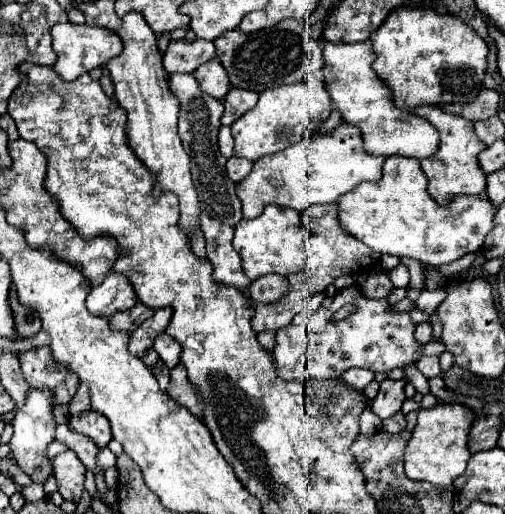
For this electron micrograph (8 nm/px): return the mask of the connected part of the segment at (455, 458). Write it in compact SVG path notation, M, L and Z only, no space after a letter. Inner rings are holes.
M439 403L431 409L421 409L417 415L417 425L405 447L405 475L413 481L451 487L455 477L465 471L471 457L467 449L469 419L473 419L473 411L465 409L461 403Z

